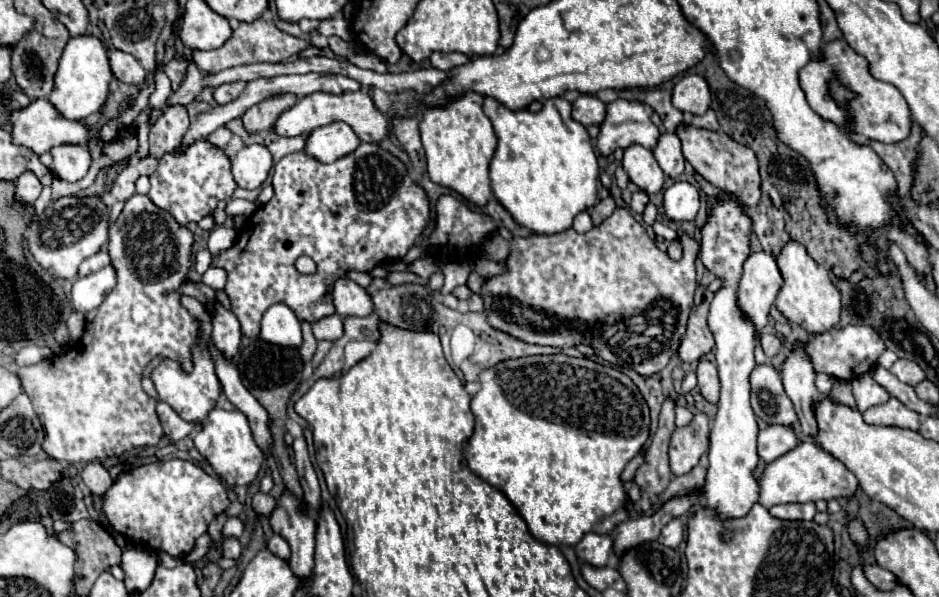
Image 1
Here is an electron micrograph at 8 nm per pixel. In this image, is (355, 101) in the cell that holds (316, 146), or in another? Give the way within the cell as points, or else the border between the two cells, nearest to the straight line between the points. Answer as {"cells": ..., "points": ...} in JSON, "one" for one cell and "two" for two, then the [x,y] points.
{"cells":"two","points":[[307,135],[310,135],[320,126],[327,126],[332,124],[332,122],[342,121],[353,128],[361,142]]}

